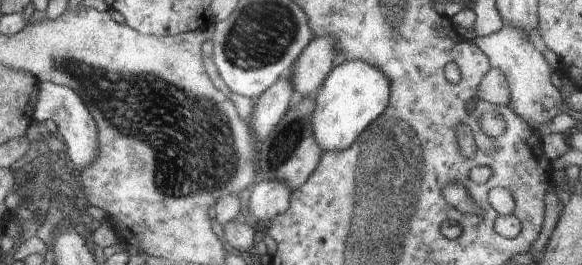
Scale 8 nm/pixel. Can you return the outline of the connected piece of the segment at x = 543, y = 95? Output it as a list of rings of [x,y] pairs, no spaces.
[[[504,25],[498,33],[481,37],[473,43],[485,53],[491,69],[501,69],[505,73],[511,98],[508,107],[541,137],[541,126],[551,122],[559,114],[559,106],[565,100],[551,81],[553,69],[547,64],[543,55],[535,50],[527,33],[507,25]]]

